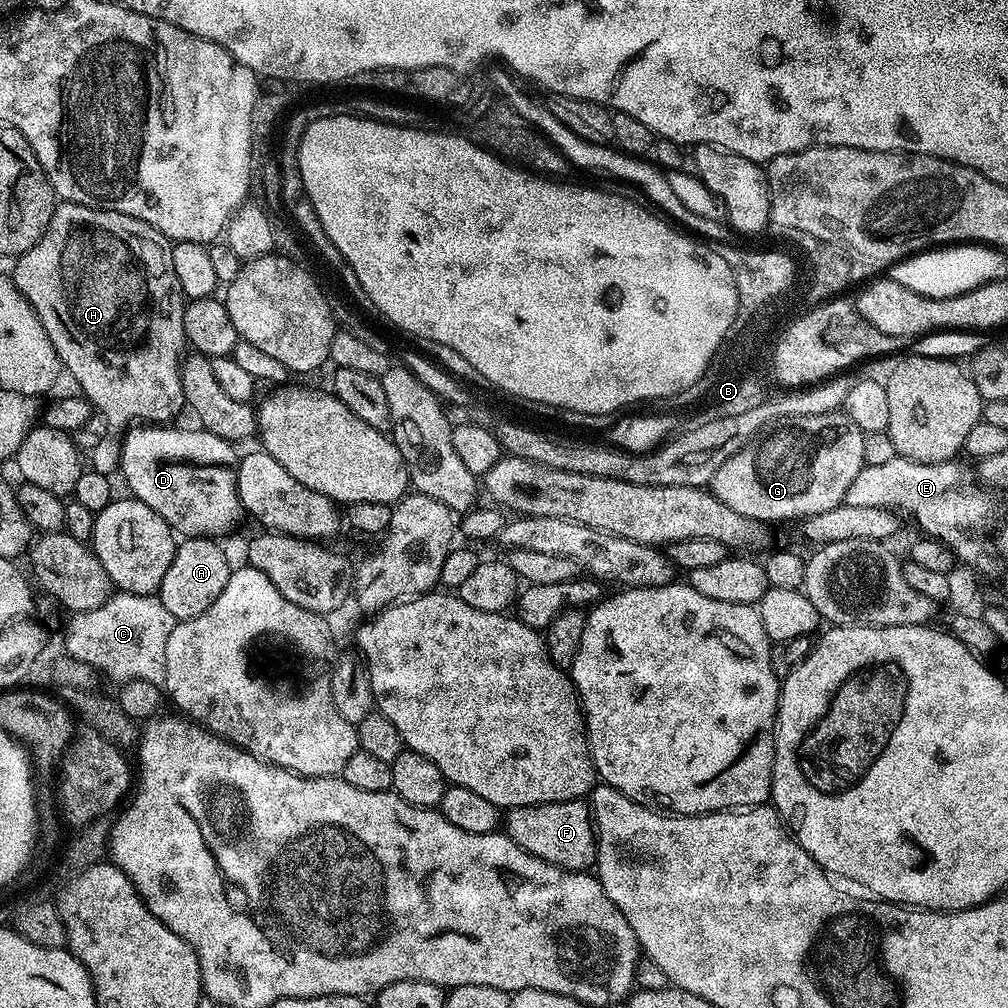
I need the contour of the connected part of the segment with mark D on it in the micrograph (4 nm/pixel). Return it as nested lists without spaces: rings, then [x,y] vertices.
[[[132,426],[127,429],[128,437],[123,437],[122,443],[124,449],[122,450],[122,458],[120,459],[119,471],[124,472],[124,480],[128,483],[128,488],[135,499],[140,500],[146,506],[150,506],[150,510],[154,510],[154,514],[158,514],[166,523],[172,527],[173,533],[179,534],[184,538],[191,538],[194,536],[207,536],[209,538],[221,538],[242,517],[242,509],[240,506],[240,495],[236,489],[236,465],[238,463],[238,452],[235,452],[233,445],[229,441],[218,438],[212,432],[205,432],[203,430],[195,430],[191,432],[190,429],[172,428],[176,426]]]

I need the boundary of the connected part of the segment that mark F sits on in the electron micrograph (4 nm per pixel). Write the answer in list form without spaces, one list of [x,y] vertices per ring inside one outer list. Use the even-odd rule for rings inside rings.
[[[567,800],[566,802],[554,802],[553,804],[531,804],[530,806],[518,806],[517,808],[507,809],[506,812],[506,835],[511,838],[518,846],[522,846],[522,850],[526,850],[530,854],[534,854],[538,858],[542,858],[546,862],[550,862],[559,868],[565,868],[567,872],[588,872],[596,862],[596,829],[592,819],[591,807],[584,800]]]

